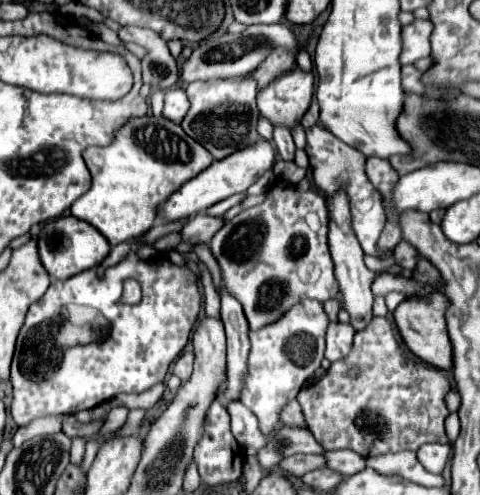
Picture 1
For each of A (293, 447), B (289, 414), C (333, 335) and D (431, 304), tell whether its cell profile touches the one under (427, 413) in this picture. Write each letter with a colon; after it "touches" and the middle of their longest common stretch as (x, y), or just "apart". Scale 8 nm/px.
A: touches (316, 439)
B: touches (302, 413)
C: touches (350, 350)
D: touches (414, 354)

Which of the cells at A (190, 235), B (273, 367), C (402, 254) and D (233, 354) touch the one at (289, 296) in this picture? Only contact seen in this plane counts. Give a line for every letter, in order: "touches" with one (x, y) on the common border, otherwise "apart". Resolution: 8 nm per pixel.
A: touches (216, 232)
B: touches (286, 312)
C: apart
D: touches (239, 304)

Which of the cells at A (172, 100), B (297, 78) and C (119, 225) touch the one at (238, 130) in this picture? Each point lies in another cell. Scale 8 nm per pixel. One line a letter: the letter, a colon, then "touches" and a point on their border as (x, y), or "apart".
A: touches (188, 101)
B: touches (256, 102)
C: touches (196, 141)

